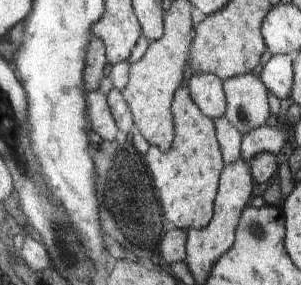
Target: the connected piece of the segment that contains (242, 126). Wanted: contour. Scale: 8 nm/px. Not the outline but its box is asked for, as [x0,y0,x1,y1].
[222,76,272,134]

